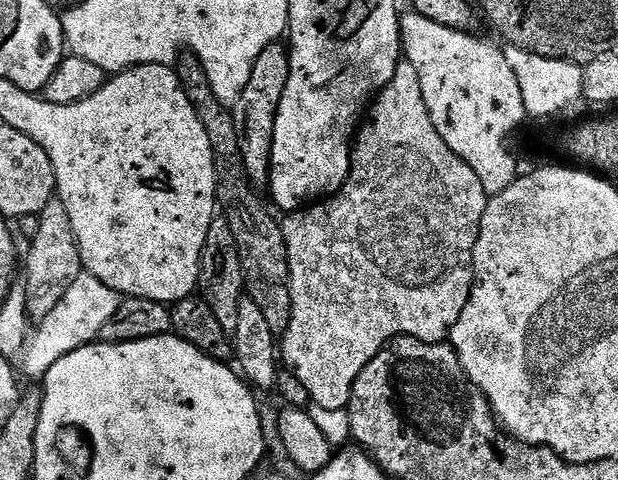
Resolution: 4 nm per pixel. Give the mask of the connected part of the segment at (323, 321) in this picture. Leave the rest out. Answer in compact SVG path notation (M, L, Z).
M399 63L392 81L388 81L386 88L378 92L356 132L350 152L350 172L344 186L336 194L315 201L300 211L291 211L281 220L290 266L292 317L288 329L280 337L280 359L285 370L291 371L303 383L304 389L308 389L308 397L315 408L318 406L322 411L345 412L350 405L356 377L360 377L364 365L368 365L368 361L372 361L372 357L381 353L382 348L393 339L407 335L425 343L444 343L449 340L450 330L456 321L460 321L460 313L464 313L464 305L468 305L470 291L474 288L474 250L480 237L480 221L484 221L487 198L484 185L480 185L480 177L476 177L470 166L460 161L460 157L456 157L448 145L444 145L444 137L436 133L428 105L424 105L424 92L420 89L420 77L416 69L411 63Z

